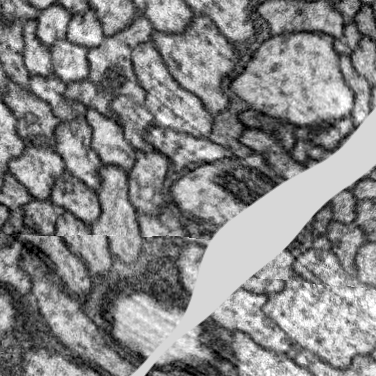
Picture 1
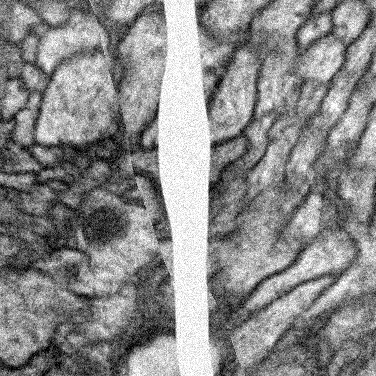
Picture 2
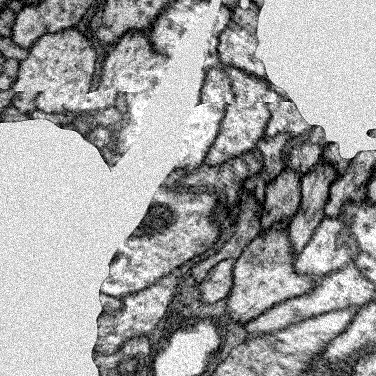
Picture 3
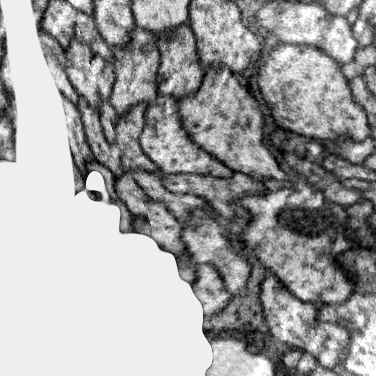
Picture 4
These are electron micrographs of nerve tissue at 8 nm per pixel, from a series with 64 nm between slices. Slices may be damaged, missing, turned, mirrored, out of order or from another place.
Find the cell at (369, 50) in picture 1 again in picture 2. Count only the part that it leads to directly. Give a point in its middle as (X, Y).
(16, 97)

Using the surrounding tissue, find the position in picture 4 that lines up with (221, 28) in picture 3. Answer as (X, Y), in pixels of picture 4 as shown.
(159, 49)

